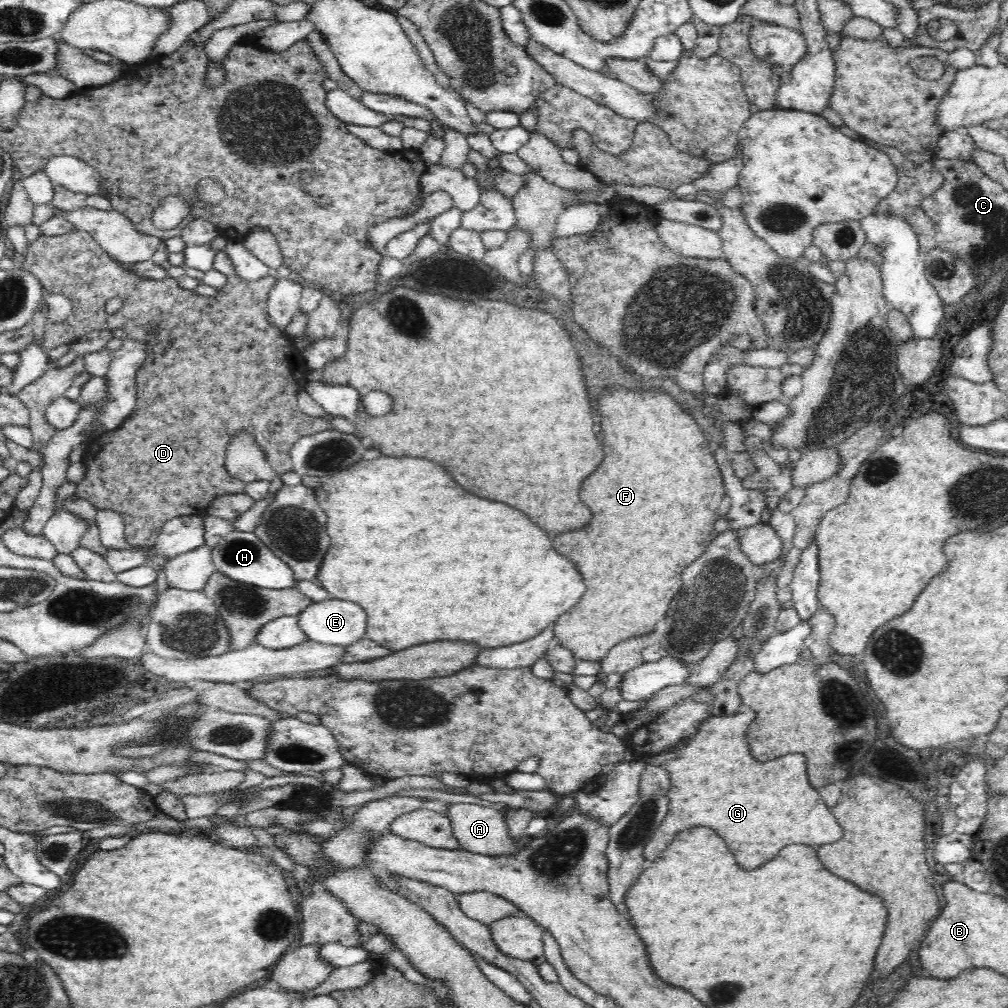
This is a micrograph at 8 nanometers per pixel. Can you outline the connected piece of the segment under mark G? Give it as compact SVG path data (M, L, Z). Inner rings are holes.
M741 709L734 716L714 716L710 714L698 726L698 732L684 744L664 750L660 754L648 756L644 762L662 767L670 773L670 812L660 824L652 839L644 848L646 861L658 858L664 849L674 841L674 838L688 828L694 826L708 826L718 832L730 852L736 856L736 862L742 868L760 868L768 860L774 860L778 852L788 844L808 844L808 846L822 846L832 844L842 838L842 828L836 822L830 808L824 804L822 796L810 786L806 776L806 758L802 754L786 754L776 760L758 762L752 758L746 734L748 725L755 719L756 713L752 709Z

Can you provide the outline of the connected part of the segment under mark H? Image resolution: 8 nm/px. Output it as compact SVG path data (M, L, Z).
M229 532L212 548L212 561L220 572L232 580L268 589L292 588L294 573L292 568L284 562L272 549L268 548L253 532Z

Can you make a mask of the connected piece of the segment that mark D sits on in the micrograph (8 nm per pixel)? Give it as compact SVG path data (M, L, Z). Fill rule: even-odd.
M74 229L73 231L58 235L50 236L42 233L34 242L29 243L25 252L25 261L23 267L32 272L36 278L43 284L43 288L49 293L58 293L68 296L72 300L72 314L60 323L46 323L44 332L43 349L49 351L62 346L62 344L72 344L88 332L94 330L114 330L122 328L128 338L147 343L147 358L145 364L138 369L136 374L135 386L137 389L137 400L133 408L132 414L117 429L102 432L99 436L88 441L84 458L81 461L87 466L87 474L84 480L77 484L76 497L90 501L97 509L114 510L121 513L124 519L124 534L128 544L134 546L151 546L158 540L162 526L168 520L176 516L188 515L204 515L207 512L208 505L215 496L225 494L240 494L245 492L247 483L232 477L225 468L226 452L228 452L228 444L240 434L240 432L250 432L255 438L256 444L264 451L270 467L281 475L293 470L291 462L292 445L304 436L312 436L318 432L332 429L330 421L324 417L312 417L306 415L300 407L298 407L297 396L303 390L307 383L308 368L303 358L303 352L296 349L291 338L288 338L278 327L273 326L268 318L267 300L269 292L272 290L278 278L274 273L258 278L258 280L238 280L238 292L236 290L220 290L214 297L200 296L188 290L180 288L177 279L162 278L162 280L150 280L149 278L140 278L129 268L122 268L120 262L114 262L114 259L92 238L89 232ZM112 298L121 298L123 305L116 314L108 314L105 311L106 303Z

